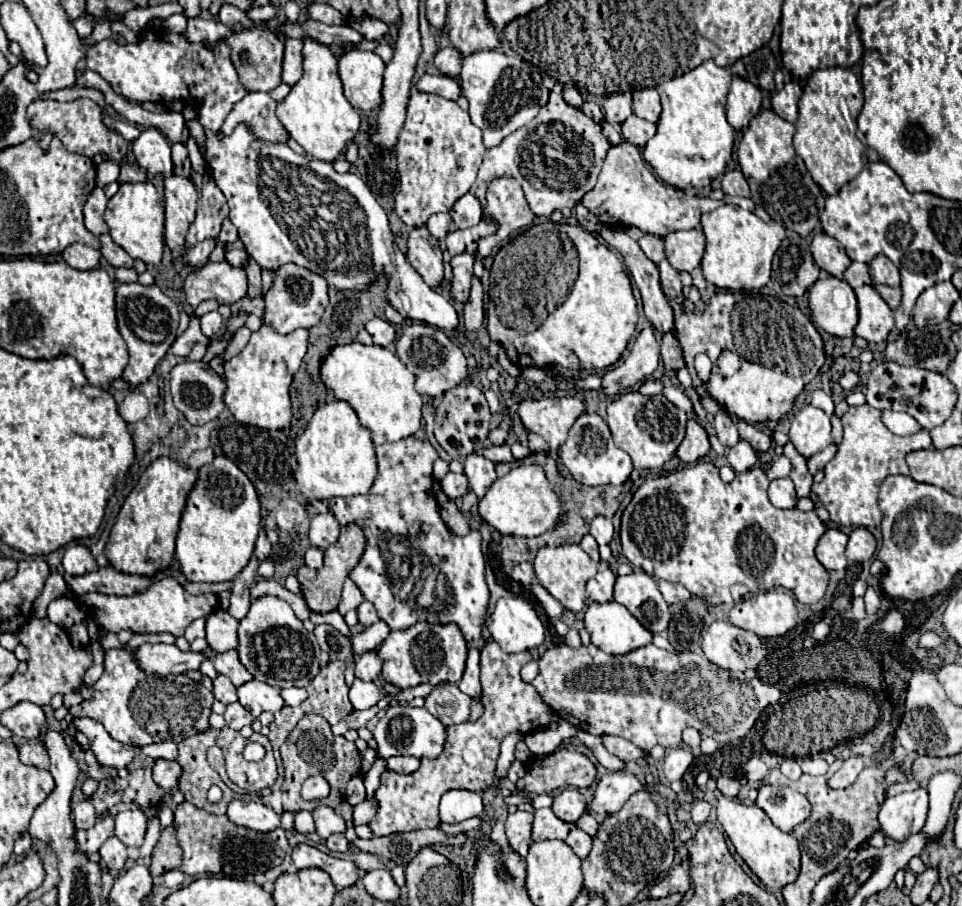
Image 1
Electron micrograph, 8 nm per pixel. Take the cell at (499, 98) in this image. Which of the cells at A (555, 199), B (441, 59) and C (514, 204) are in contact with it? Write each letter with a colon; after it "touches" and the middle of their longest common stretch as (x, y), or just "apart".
A: touches (521, 126)
B: touches (461, 67)
C: apart

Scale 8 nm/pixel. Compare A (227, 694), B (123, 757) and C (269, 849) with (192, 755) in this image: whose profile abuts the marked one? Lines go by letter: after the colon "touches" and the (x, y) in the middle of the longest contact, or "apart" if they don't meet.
A: apart
B: apart
C: touches (191, 803)

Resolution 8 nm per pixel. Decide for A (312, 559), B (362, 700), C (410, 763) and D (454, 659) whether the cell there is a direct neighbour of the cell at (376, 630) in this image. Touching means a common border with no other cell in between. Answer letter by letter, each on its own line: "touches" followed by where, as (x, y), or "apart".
A: apart
B: apart
C: apart
D: touches (383, 640)

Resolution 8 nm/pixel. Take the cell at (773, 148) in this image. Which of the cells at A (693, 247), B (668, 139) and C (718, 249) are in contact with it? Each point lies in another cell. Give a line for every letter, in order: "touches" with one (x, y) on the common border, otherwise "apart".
A: apart
B: touches (734, 148)
C: touches (782, 223)

